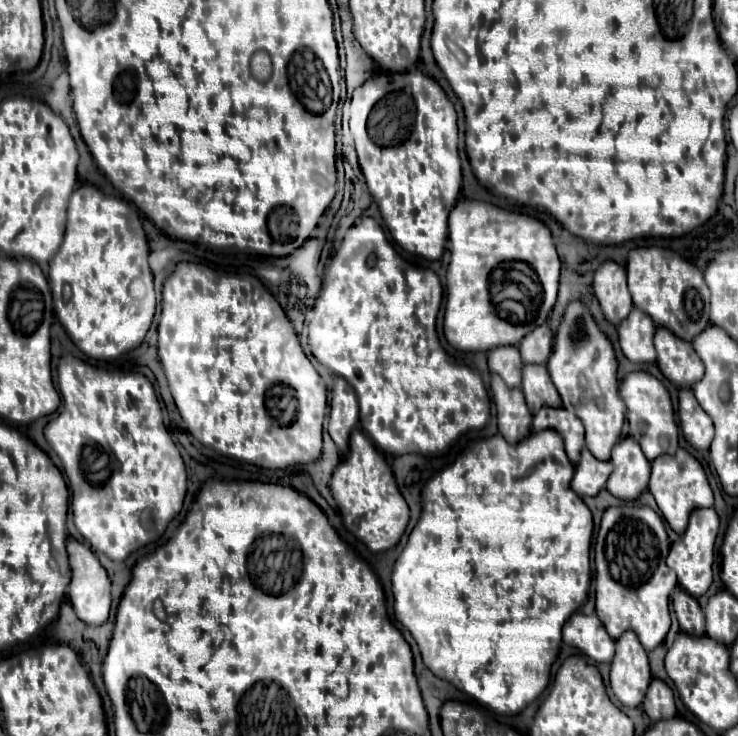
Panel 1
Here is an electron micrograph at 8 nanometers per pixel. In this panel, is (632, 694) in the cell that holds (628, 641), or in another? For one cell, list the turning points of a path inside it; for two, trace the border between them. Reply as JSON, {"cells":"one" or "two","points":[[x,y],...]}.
{"cells":"one","points":[[617,666],[624,690]]}

